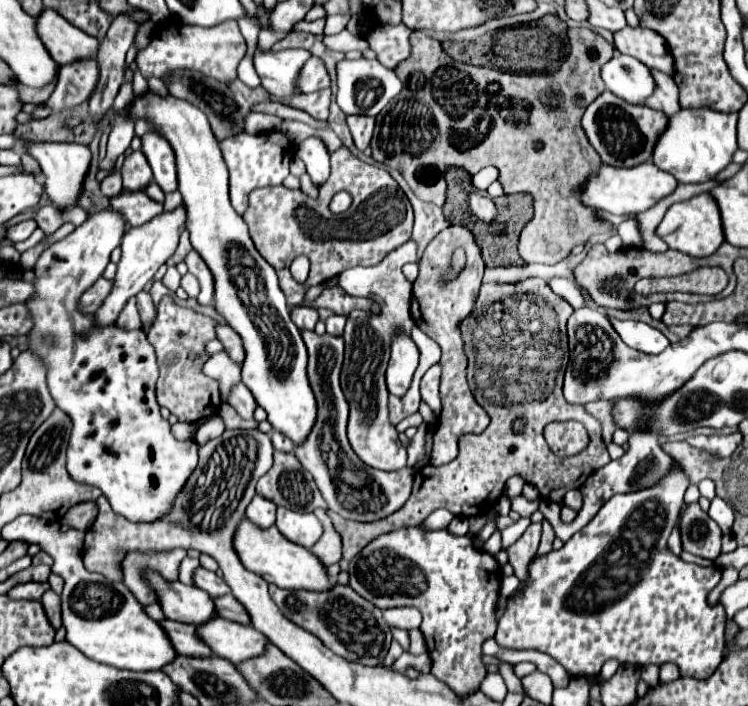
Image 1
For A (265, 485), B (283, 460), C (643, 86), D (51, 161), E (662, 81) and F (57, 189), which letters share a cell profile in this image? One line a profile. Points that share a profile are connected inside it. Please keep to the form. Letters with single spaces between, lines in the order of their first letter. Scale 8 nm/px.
A B
C
D F
E

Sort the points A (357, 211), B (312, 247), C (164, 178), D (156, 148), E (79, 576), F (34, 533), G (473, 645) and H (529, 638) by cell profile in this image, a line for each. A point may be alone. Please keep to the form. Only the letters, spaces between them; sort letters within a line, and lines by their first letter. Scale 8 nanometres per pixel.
A B
C D
E F
G
H

